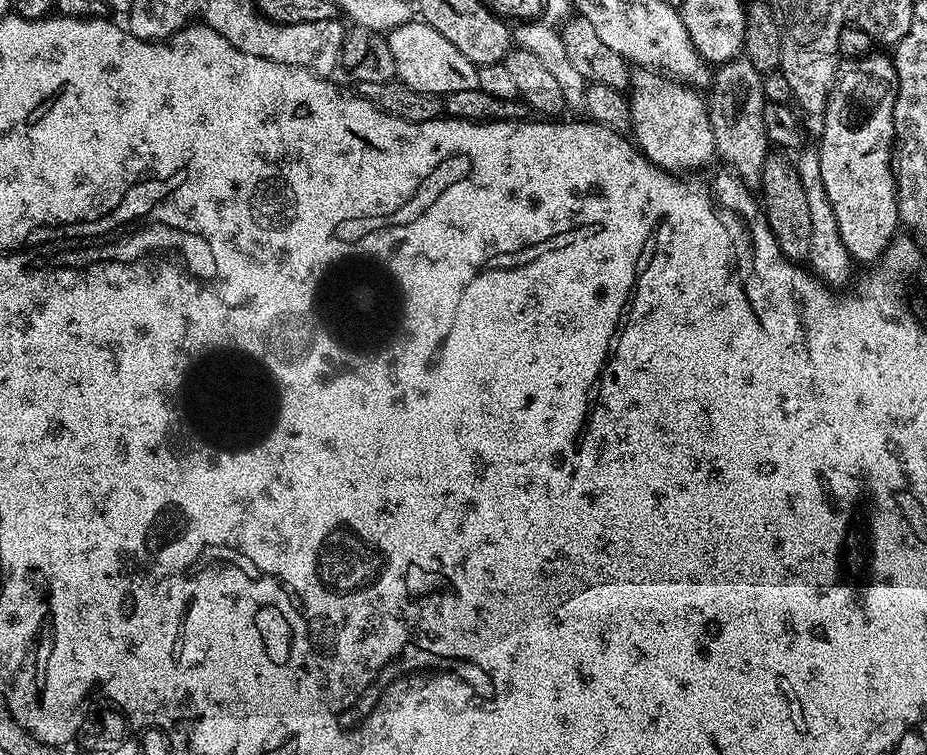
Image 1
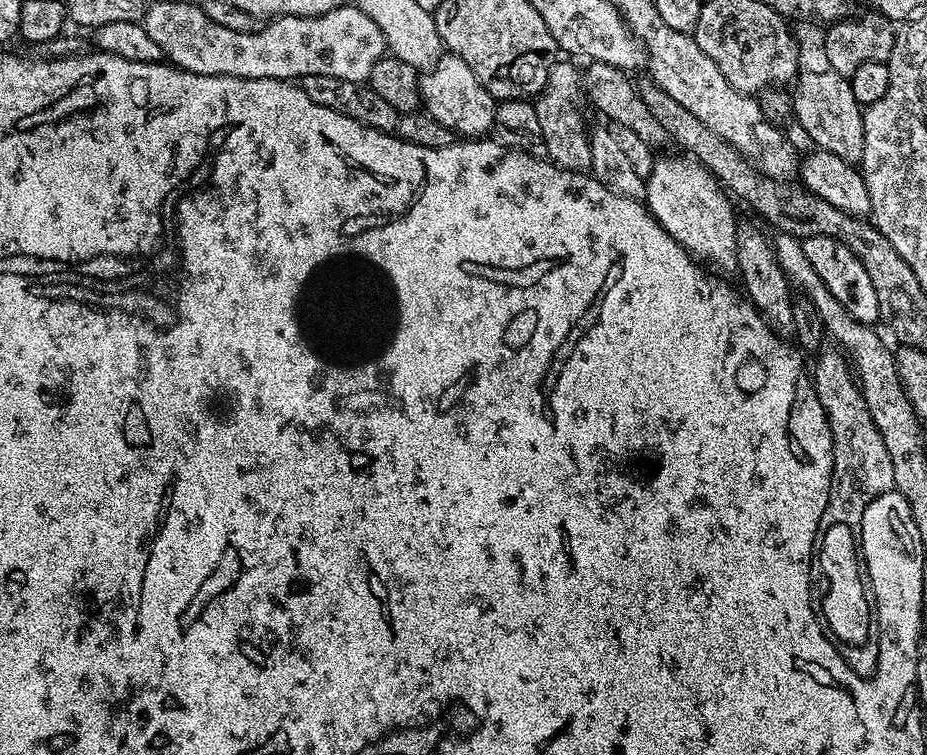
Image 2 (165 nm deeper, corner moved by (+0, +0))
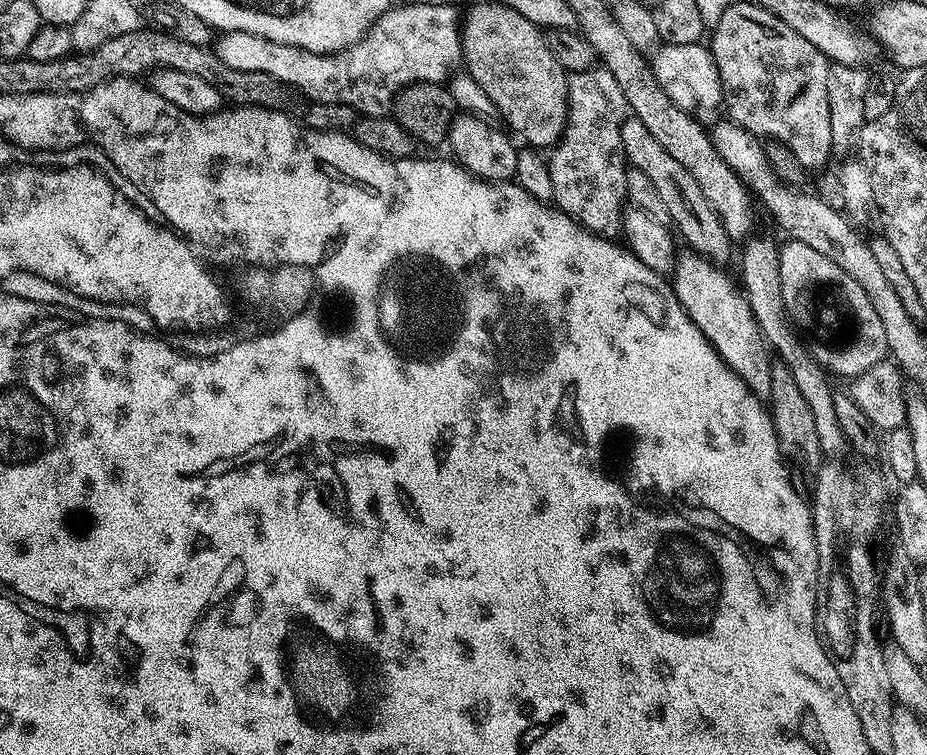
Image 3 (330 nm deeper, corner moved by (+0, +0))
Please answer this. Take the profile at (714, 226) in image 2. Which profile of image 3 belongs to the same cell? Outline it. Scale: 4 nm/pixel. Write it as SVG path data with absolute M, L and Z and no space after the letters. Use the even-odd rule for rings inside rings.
M693 250L681 251L676 257L676 267L670 273L670 283L686 314L702 330L702 334L714 346L714 350L750 386L750 390L761 398L770 394L770 349L764 342L764 335L754 318L744 289L735 279L723 272L717 261Z

